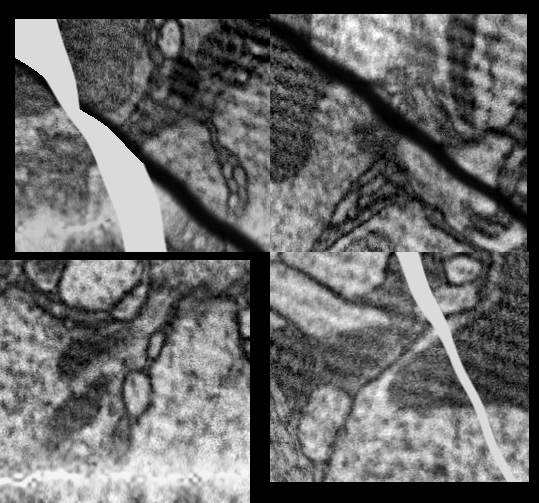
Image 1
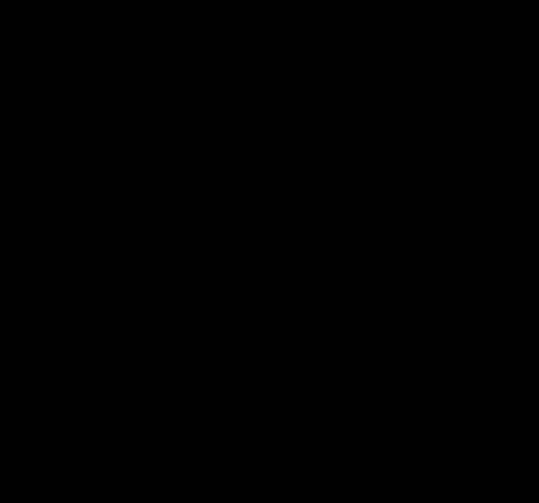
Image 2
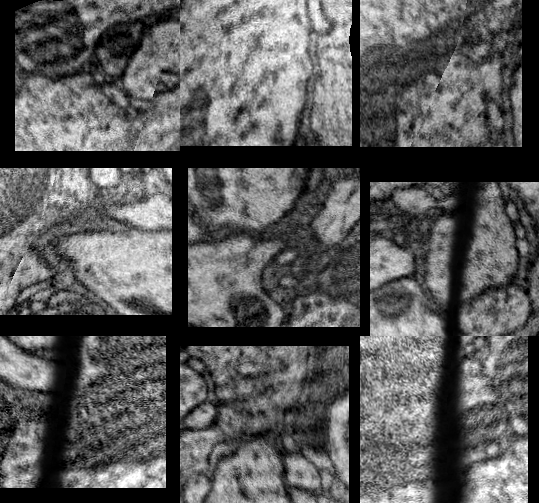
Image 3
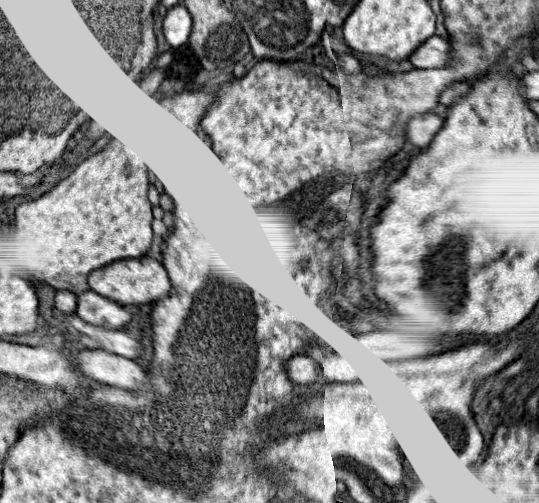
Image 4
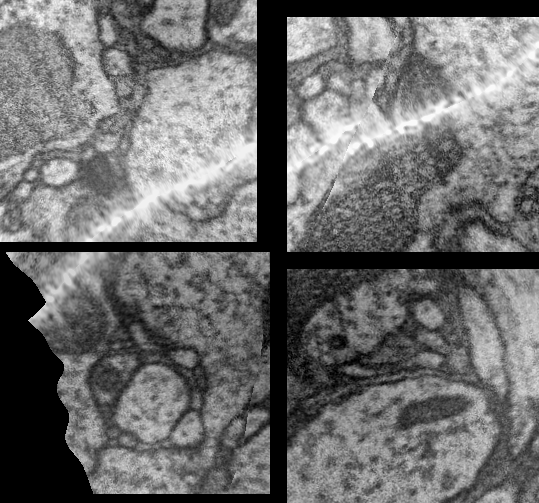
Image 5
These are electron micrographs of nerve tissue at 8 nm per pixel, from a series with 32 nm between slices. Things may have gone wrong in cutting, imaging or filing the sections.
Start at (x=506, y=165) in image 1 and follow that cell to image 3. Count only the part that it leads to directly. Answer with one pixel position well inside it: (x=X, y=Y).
(x=285, y=258)

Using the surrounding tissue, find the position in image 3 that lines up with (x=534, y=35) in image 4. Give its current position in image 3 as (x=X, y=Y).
(x=296, y=411)

